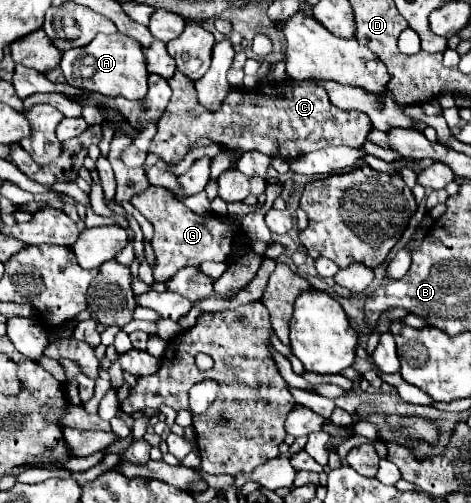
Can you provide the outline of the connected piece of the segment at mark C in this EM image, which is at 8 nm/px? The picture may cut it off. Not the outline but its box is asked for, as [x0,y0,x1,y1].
[149,72,371,164]

